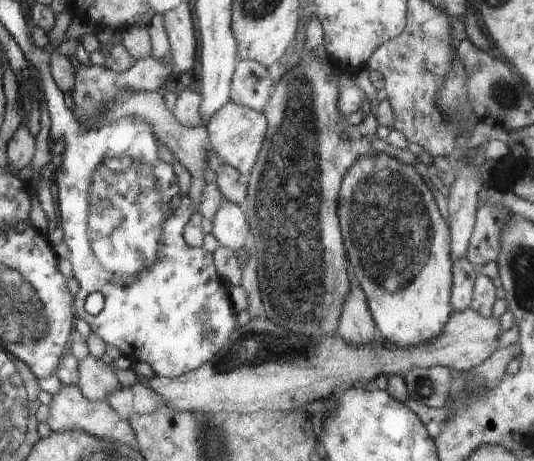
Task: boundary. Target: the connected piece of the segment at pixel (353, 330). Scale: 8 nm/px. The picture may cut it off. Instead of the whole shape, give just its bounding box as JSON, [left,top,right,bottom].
[338,285,378,345]

